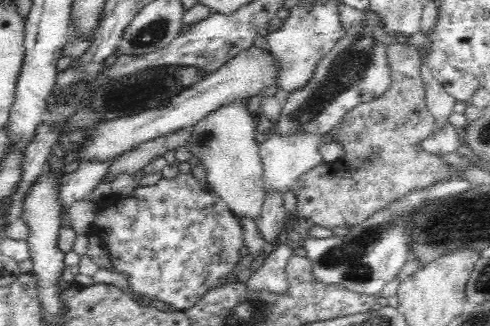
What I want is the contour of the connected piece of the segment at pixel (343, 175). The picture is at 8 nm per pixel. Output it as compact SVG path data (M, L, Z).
M400 41L390 44L386 49L388 65L392 72L392 83L382 97L368 103L360 103L346 115L334 127L336 142L346 148L346 155L332 161L322 162L310 171L302 173L291 185L296 194L296 212L298 218L310 220L312 225L333 230L334 227L346 227L351 229L369 219L376 211L380 211L390 200L405 194L412 188L419 188L434 183L436 180L447 178L453 170L439 155L430 155L419 151L416 144L420 140L434 135L440 126L448 122L449 116L454 110L455 99L442 89L433 76L426 77L426 81L419 76L419 53L410 46L410 42Z

